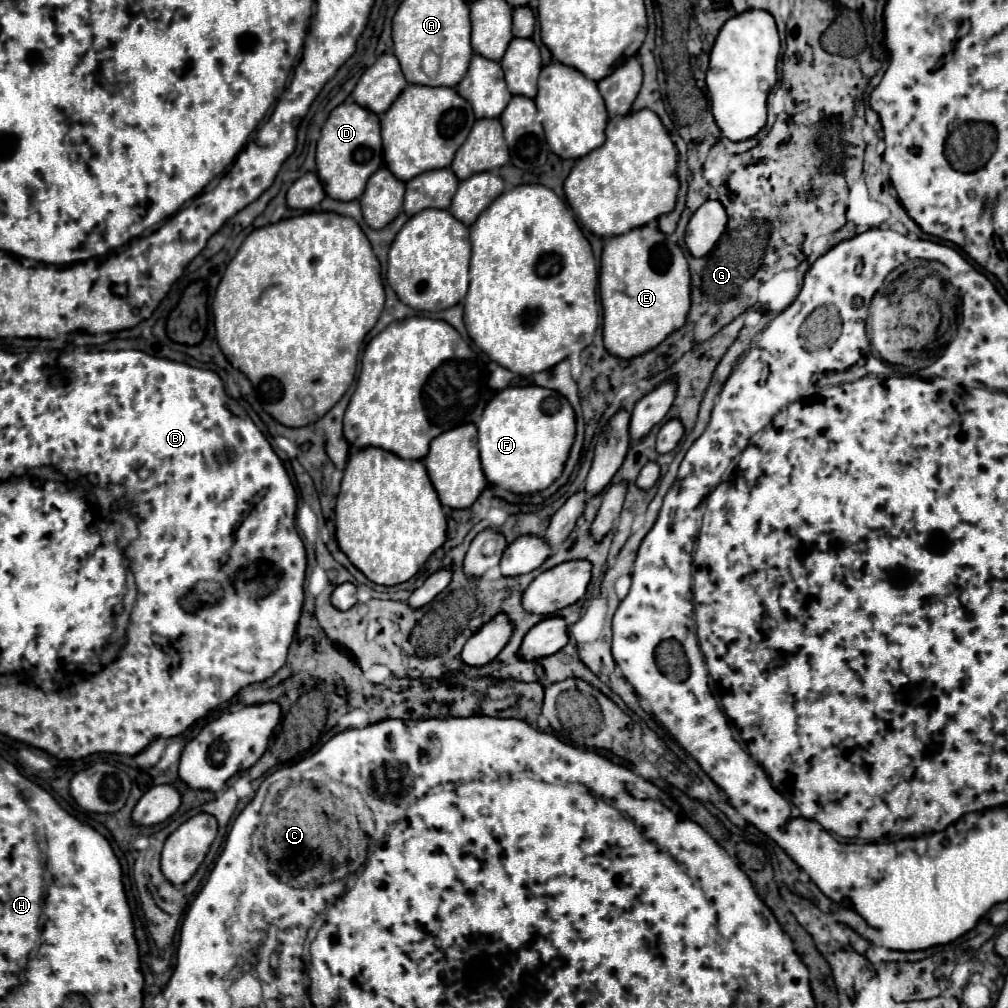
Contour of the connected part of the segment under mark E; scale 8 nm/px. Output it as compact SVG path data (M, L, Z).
M654 225L606 239L600 261L604 345L622 359L642 355L680 329L690 309L690 273L682 249Z

